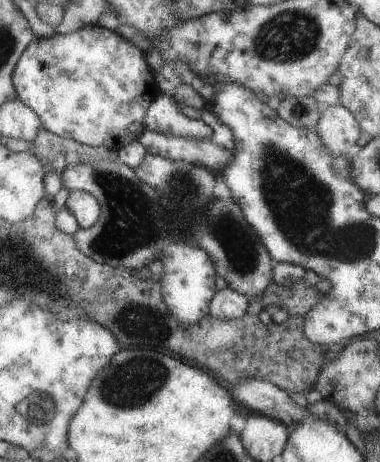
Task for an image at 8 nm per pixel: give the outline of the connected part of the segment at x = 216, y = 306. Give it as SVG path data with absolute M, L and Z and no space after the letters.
M230 287L217 290L209 303L209 315L221 320L238 319L246 313L249 300L248 296L239 294Z

